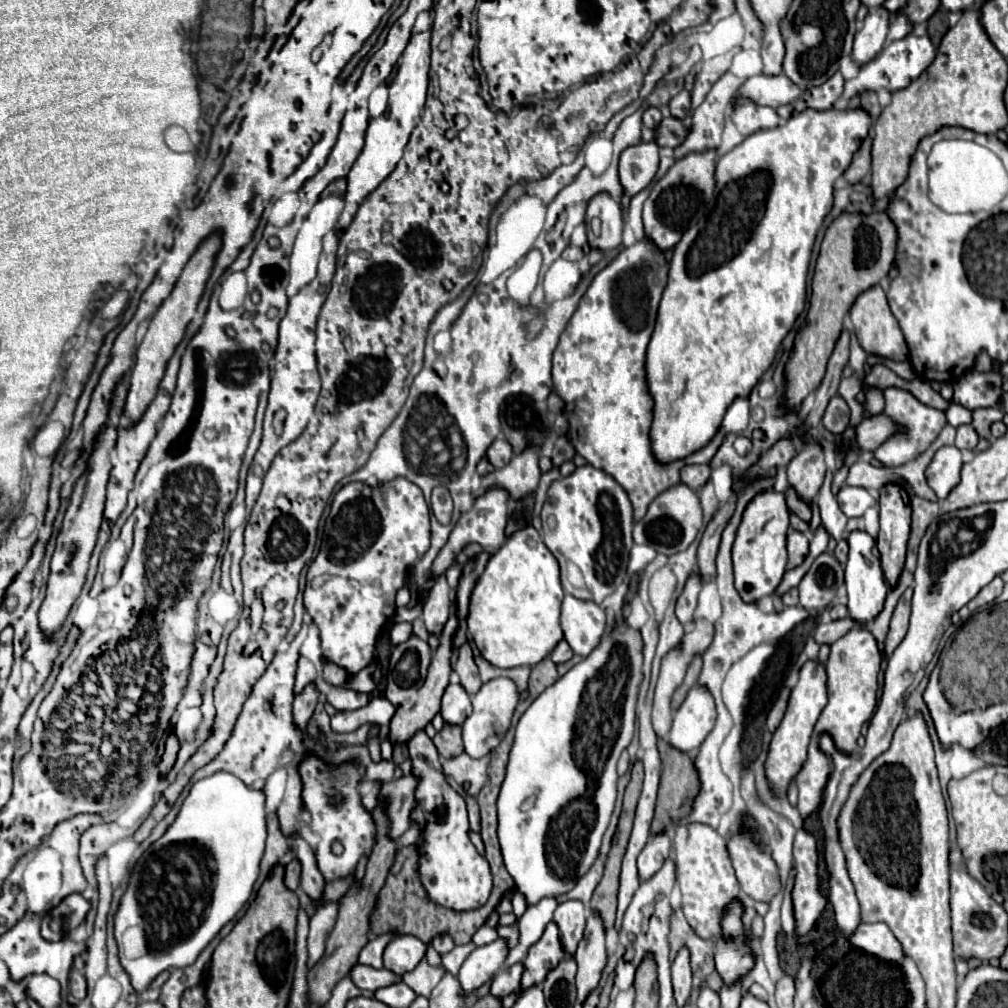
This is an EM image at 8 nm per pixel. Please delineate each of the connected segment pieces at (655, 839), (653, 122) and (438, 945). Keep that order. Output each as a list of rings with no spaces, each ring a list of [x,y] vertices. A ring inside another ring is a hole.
[[[658,834],[652,836],[646,844],[646,848],[642,850],[642,854],[638,856],[638,878],[640,880],[648,880],[652,878],[664,864],[664,860],[670,854],[670,840],[666,834]]]
[[[648,108],[648,110],[644,112],[644,126],[646,126],[650,132],[654,132],[660,122],[662,122],[662,112],[660,112],[658,108]]]
[[[448,934],[436,936],[436,938],[432,940],[432,944],[434,944],[434,948],[436,948],[440,954],[448,954],[448,952],[454,948],[454,942],[452,942],[452,938],[450,938]]]

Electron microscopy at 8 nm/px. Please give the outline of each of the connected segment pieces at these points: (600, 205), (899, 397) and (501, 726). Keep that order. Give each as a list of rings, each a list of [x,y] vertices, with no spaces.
[[[596,194],[588,204],[586,222],[590,222],[592,218],[600,218],[602,228],[600,228],[598,240],[588,240],[590,248],[608,252],[608,250],[614,250],[616,246],[620,246],[620,240],[622,240],[622,208],[620,208],[620,204],[614,198],[610,198],[608,194]]]
[[[888,388],[884,390],[884,398],[886,398],[886,408],[884,414],[888,414],[892,420],[896,420],[898,424],[902,424],[906,428],[906,432],[892,436],[890,440],[886,440],[876,452],[876,460],[880,460],[884,466],[902,466],[906,462],[910,462],[912,458],[916,458],[916,454],[920,454],[942,430],[944,426],[944,412],[924,406],[922,402],[918,402],[910,392],[906,390],[898,390],[898,388]]]
[[[496,678],[496,680],[486,682],[480,688],[480,692],[476,692],[472,696],[472,714],[462,724],[464,752],[470,758],[482,758],[482,756],[490,754],[492,748],[496,748],[500,744],[506,730],[510,728],[510,720],[512,720],[516,704],[518,704],[518,690],[516,690],[514,682],[508,678]]]

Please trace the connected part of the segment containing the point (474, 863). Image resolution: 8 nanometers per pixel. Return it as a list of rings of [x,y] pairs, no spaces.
[[[424,730],[416,732],[408,742],[412,774],[418,778],[416,808],[410,814],[412,822],[420,826],[422,840],[418,842],[418,874],[420,882],[434,904],[450,910],[474,910],[486,904],[492,890],[492,874],[488,862],[476,852],[470,842],[470,826],[464,798],[446,782],[442,764],[434,742]]]

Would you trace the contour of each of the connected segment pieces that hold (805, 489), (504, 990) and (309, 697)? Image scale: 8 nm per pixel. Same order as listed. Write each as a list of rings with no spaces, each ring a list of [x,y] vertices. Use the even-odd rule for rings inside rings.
[[[814,440],[806,442],[806,446],[798,450],[794,462],[790,462],[788,466],[788,482],[804,502],[810,502],[818,494],[824,482],[824,474],[824,450]]]
[[[518,962],[518,964],[510,966],[508,970],[496,974],[490,992],[492,992],[494,996],[498,996],[498,998],[504,998],[504,996],[508,996],[510,992],[518,990],[518,986],[520,986],[520,978],[522,978],[522,972],[524,972],[524,966],[522,966],[522,962]]]
[[[308,684],[306,690],[302,694],[296,696],[294,700],[294,710],[292,710],[292,716],[294,716],[294,724],[296,728],[304,730],[314,708],[316,708],[316,702],[318,702],[318,690],[314,684]]]

